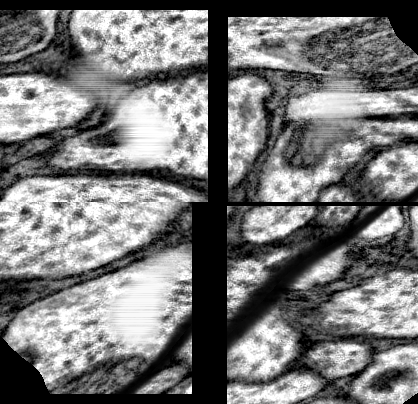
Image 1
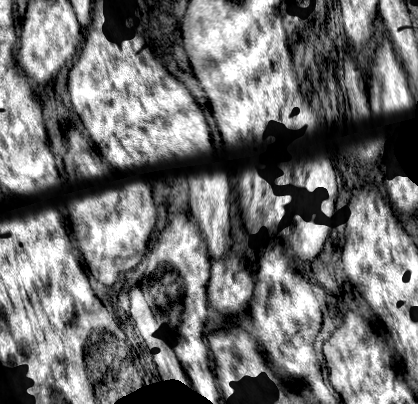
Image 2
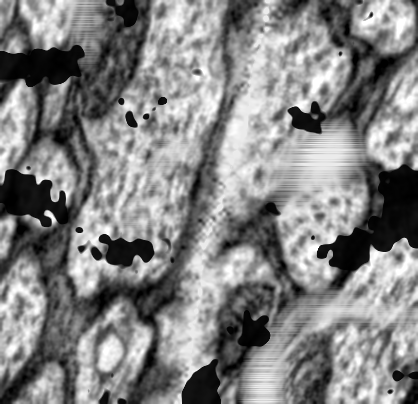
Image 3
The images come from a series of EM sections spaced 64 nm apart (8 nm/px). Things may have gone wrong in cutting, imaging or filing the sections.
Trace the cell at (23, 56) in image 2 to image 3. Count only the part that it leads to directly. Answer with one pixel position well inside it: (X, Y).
(383, 15)

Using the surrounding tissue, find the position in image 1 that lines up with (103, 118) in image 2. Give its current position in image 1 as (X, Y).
(67, 197)

